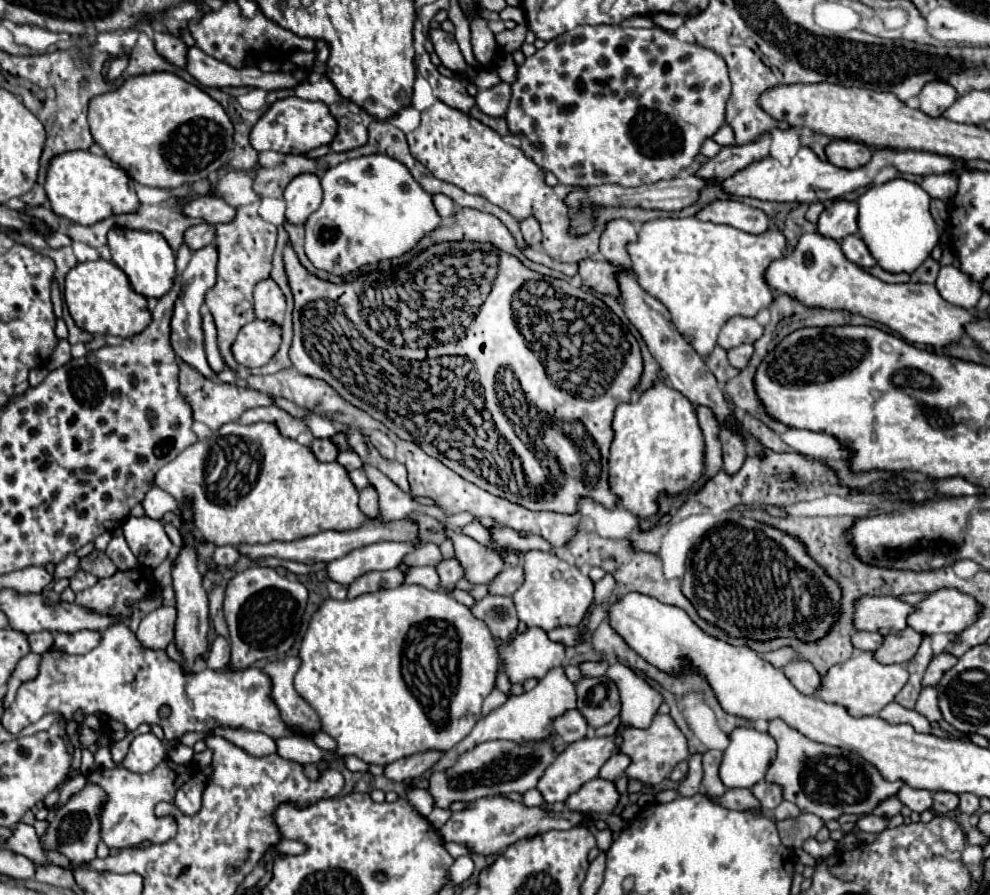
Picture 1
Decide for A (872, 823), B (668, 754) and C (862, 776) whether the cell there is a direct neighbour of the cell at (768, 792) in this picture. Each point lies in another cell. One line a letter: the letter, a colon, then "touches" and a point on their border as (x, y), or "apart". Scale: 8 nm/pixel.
A: apart
B: apart
C: touches (778, 785)

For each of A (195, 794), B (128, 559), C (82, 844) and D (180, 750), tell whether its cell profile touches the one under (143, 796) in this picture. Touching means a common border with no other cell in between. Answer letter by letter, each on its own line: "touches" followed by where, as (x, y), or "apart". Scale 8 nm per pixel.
A: touches (179, 787)
B: apart
C: touches (103, 805)
D: touches (173, 761)

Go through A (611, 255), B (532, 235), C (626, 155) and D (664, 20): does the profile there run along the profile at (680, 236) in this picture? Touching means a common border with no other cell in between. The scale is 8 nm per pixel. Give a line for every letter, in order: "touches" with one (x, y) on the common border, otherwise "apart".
A: touches (631, 241)
B: apart
C: apart
D: apart

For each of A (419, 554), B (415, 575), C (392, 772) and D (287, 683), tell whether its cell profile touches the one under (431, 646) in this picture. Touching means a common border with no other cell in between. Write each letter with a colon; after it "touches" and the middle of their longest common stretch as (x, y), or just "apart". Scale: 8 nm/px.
A: apart
B: touches (423, 586)
C: touches (413, 754)
D: touches (302, 696)

